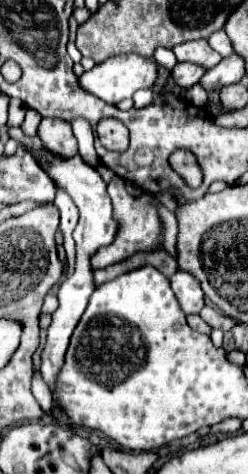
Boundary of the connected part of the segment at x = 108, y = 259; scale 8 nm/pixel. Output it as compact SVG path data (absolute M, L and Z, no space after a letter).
M119 176L111 178L109 184L107 184L107 194L111 196L113 200L113 212L115 212L115 220L119 222L119 234L115 238L113 244L101 248L93 258L91 258L91 266L93 268L103 268L103 266L111 266L119 260L125 260L129 256L133 256L135 252L139 250L151 250L155 248L159 242L161 242L161 220L157 216L157 210L155 206L151 204L153 202L153 196L151 194L143 194L141 198L133 198L127 190L125 190L125 184L121 182Z

